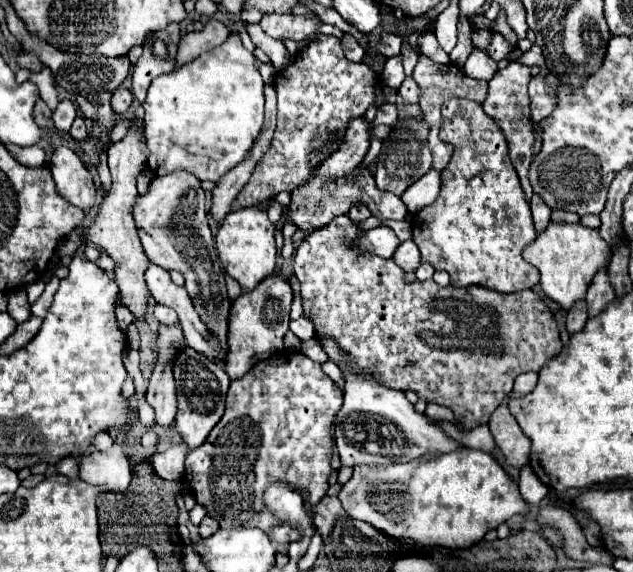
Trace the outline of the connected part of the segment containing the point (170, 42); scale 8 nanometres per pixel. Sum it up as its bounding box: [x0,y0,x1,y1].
[133,24,179,119]

